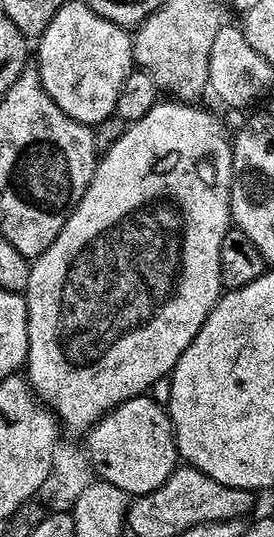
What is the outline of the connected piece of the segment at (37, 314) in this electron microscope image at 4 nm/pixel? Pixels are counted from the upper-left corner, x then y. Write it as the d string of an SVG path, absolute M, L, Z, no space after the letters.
M174 99L160 100L141 119L130 122L127 129L107 149L107 154L98 158L95 174L77 207L69 215L61 235L39 257L34 258L26 291L27 314L29 315L29 351L25 376L35 396L55 414L60 426L71 433L86 434L91 426L111 409L129 399L146 394L157 379L168 376L177 359L193 343L197 331L213 311L213 307L224 292L221 283L221 239L232 228L231 182L235 180L233 171L232 134L227 134L223 121L207 109L198 109L195 103Z

